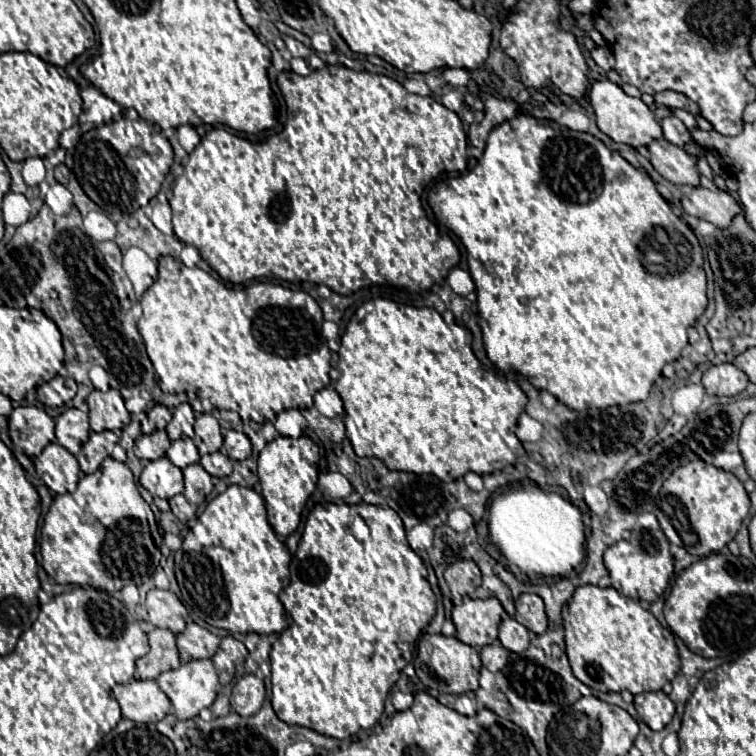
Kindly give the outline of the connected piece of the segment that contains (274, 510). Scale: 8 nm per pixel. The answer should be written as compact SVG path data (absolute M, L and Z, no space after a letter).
M279 436L261 450L259 482L267 504L269 524L277 534L289 536L297 530L301 522L301 512L317 484L317 464L319 464L319 446L307 436L301 436L297 440L289 436Z

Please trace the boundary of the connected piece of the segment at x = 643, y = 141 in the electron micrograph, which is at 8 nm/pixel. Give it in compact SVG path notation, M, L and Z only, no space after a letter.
M609 80L593 82L591 90L589 90L589 98L591 98L591 106L597 116L599 130L605 132L607 136L611 136L615 142L621 142L621 144L627 144L633 148L641 148L641 146L649 146L653 140L663 138L661 124L657 122L655 114L645 106L645 102L641 98L627 96L617 84L613 84Z

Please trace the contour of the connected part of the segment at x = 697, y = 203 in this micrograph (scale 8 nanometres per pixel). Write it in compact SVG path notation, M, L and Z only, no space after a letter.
M703 186L683 194L683 208L687 214L707 220L717 228L729 228L733 218L741 212L741 206L729 192L711 192Z

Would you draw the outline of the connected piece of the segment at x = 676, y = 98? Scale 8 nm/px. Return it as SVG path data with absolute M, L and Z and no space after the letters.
M665 90L665 92L655 94L655 102L657 102L657 104L663 104L663 106L667 106L667 108L683 108L683 110L695 114L695 116L701 116L699 106L697 106L693 100L689 100L685 94L673 92L673 90Z

